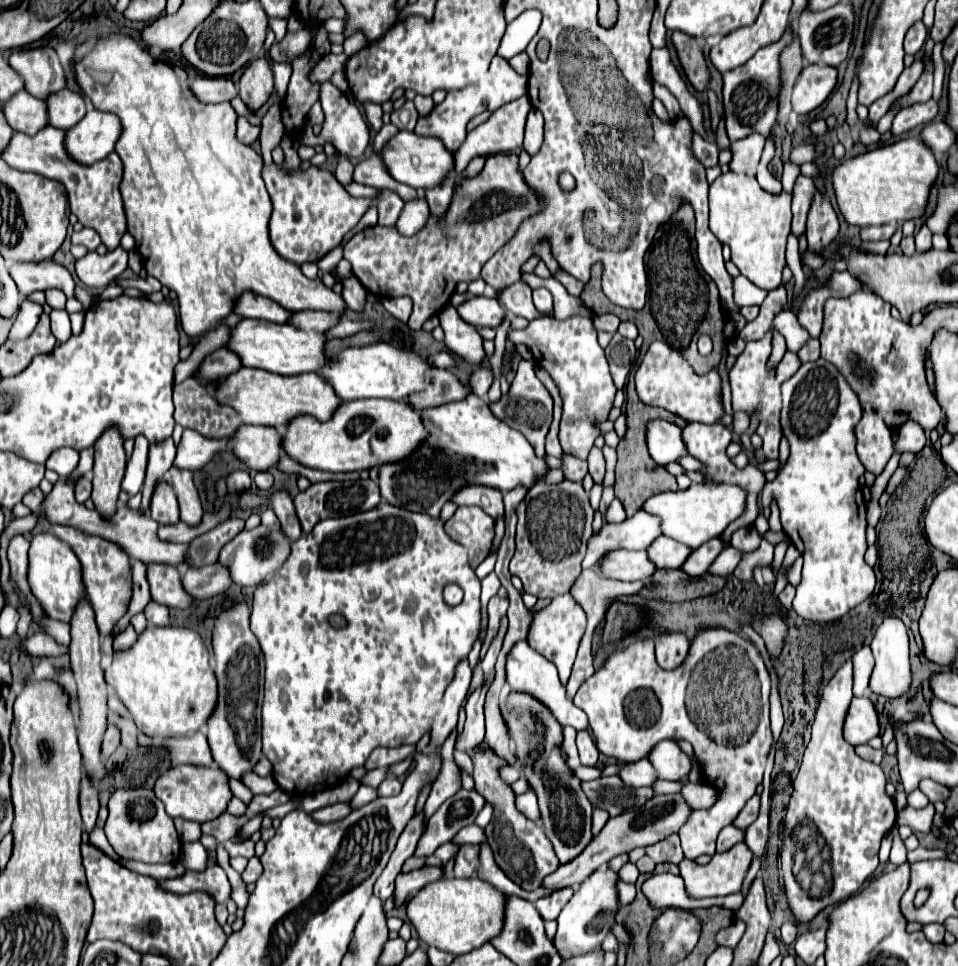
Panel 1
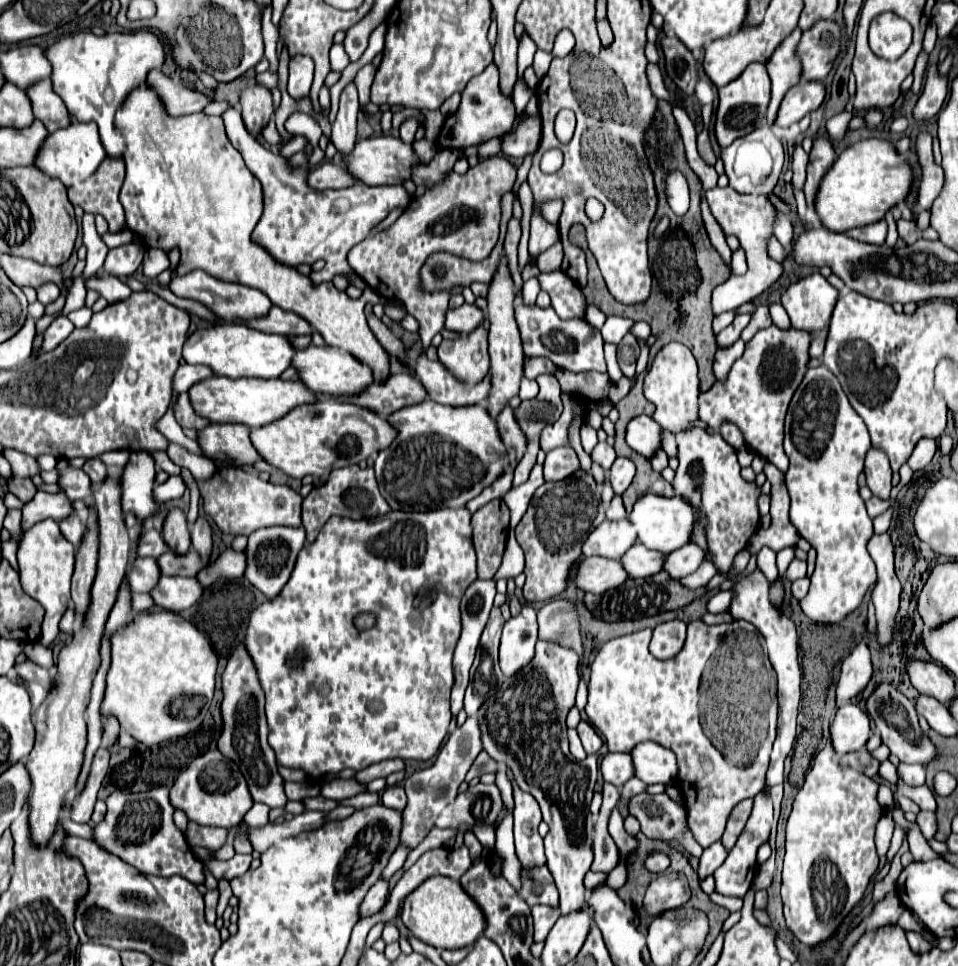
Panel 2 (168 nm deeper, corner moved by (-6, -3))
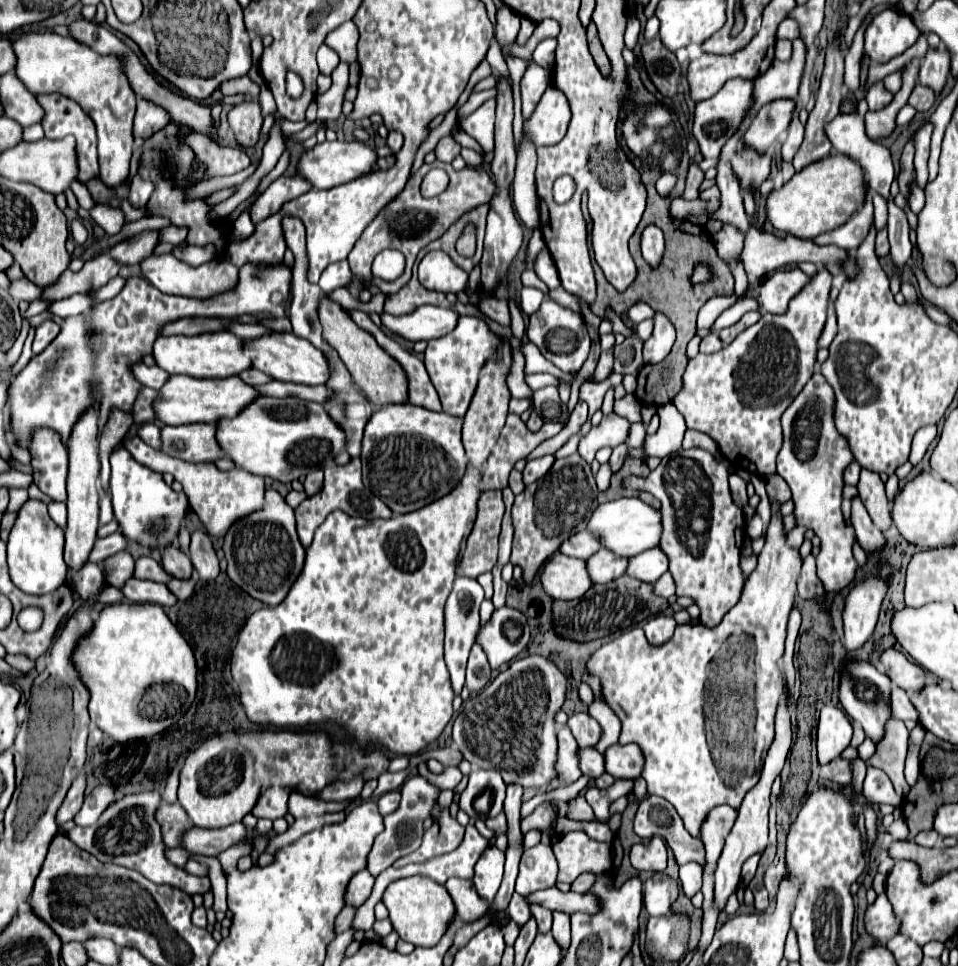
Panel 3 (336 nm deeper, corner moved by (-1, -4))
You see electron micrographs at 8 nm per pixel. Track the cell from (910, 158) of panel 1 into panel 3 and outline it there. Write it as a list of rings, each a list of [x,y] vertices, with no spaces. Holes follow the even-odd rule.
[[[829,155],[795,173],[781,189],[775,189],[767,199],[767,219],[773,227],[793,233],[801,239],[815,239],[821,233],[833,231],[847,223],[865,203],[867,179],[865,169],[849,155]]]

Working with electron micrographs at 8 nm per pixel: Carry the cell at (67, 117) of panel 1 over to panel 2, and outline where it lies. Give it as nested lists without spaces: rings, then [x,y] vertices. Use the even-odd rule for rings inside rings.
[[[38,80],[38,84],[30,84],[30,88],[26,88],[26,96],[30,96],[34,118],[42,120],[48,132],[66,128],[72,122],[68,108],[54,94],[50,80]]]

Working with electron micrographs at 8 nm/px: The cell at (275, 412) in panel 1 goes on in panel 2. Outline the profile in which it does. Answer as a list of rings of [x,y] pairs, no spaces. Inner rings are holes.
[[[212,376],[206,380],[200,380],[188,390],[190,404],[198,416],[210,420],[210,422],[238,422],[246,424],[250,428],[260,428],[264,424],[270,424],[272,420],[282,418],[286,412],[290,412],[294,406],[316,402],[314,392],[308,390],[302,382],[284,382],[278,378],[264,380],[264,378],[224,378],[224,376]]]

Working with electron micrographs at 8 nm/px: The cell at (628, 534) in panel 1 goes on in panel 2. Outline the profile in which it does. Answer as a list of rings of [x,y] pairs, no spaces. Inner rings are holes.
[[[604,520],[582,544],[582,554],[618,560],[636,542],[638,542],[636,532],[632,524],[628,524],[628,520],[620,522]]]

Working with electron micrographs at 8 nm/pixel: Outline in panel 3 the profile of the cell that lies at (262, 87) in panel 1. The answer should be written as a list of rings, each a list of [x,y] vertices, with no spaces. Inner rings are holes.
[[[243,101],[229,111],[229,127],[243,147],[251,147],[259,139],[263,125],[261,105],[257,101]]]

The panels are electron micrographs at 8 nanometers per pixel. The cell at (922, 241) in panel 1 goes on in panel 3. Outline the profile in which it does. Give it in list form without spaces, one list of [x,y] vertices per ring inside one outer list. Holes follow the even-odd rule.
[[[913,183],[913,187],[911,187],[909,207],[911,207],[911,211],[913,211],[915,215],[919,215],[919,213],[921,213],[921,209],[925,207],[925,195],[923,195],[923,191],[921,191],[915,183]]]

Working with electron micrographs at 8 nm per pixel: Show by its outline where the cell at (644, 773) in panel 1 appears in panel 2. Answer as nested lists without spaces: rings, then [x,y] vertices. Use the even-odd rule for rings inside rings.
[[[608,752],[600,762],[600,772],[606,782],[612,782],[614,786],[622,788],[622,784],[634,776],[634,766],[632,766],[630,754]]]

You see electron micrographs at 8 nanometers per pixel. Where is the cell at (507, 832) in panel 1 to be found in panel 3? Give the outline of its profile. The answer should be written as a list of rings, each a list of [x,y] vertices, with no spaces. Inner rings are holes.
[[[531,903],[531,913],[537,919],[537,927],[541,933],[549,933],[551,931],[551,911],[539,903]]]

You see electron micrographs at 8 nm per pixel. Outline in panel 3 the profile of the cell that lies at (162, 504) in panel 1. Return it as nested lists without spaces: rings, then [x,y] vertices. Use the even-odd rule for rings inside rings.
[[[177,541],[163,547],[161,563],[163,563],[163,569],[167,573],[171,573],[173,577],[191,577],[191,573],[193,573],[193,565],[191,565],[189,557],[181,551]]]

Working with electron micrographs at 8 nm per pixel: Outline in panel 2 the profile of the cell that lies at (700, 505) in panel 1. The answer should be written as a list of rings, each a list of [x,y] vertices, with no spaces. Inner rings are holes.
[[[646,494],[638,502],[634,502],[634,508],[632,508],[632,512],[628,512],[626,520],[636,526],[640,544],[644,544],[650,550],[668,554],[690,542],[694,514],[692,514],[690,504],[686,500],[682,500],[680,496],[664,498],[664,496],[656,496],[656,494]]]

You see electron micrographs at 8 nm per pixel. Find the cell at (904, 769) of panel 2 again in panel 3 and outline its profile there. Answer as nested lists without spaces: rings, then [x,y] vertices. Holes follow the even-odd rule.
[[[899,719],[889,721],[889,729],[885,731],[885,741],[877,743],[877,753],[867,761],[869,765],[879,767],[889,775],[899,797],[905,797],[911,789],[903,775],[905,755],[907,755],[907,739],[909,739],[907,727]]]

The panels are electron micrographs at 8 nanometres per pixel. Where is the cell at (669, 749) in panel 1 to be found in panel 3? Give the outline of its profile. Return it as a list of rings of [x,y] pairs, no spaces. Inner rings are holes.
[[[635,743],[629,745],[611,745],[605,751],[605,769],[611,773],[615,779],[639,779],[641,771],[645,767],[645,757],[641,747]]]

